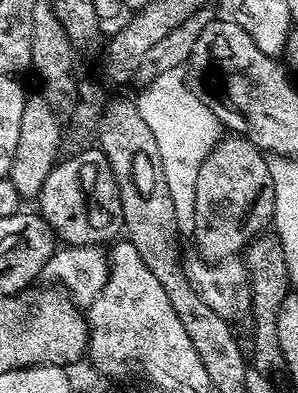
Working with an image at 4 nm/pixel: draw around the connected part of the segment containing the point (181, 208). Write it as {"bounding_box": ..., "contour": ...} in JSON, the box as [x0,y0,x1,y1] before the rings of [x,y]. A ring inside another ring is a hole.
{"bounding_box":[134,64,220,231],"contour":[[[183,64],[170,67],[170,71],[162,71],[162,75],[143,86],[139,92],[134,97],[138,115],[145,117],[146,127],[150,127],[154,143],[158,143],[158,155],[162,155],[162,171],[166,173],[166,187],[170,189],[170,200],[174,203],[177,226],[190,231],[194,227],[194,195],[198,171],[220,141],[220,120],[214,111],[210,111],[203,96],[190,84],[189,74]]]}

